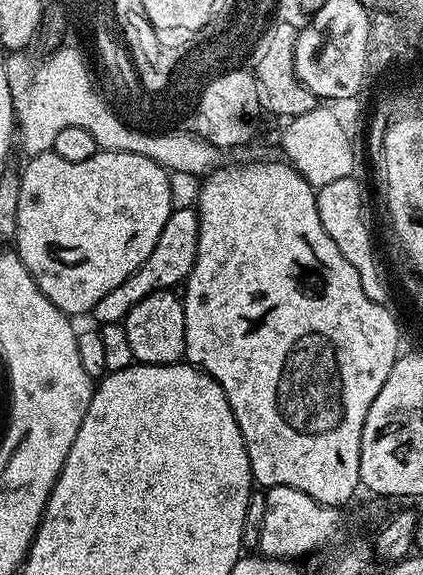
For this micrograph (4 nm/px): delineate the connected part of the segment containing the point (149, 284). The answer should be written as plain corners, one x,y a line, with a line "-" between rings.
194,208
173,209
160,238
156,238
156,246
152,246
152,254
148,254
144,263
124,282
120,282
120,286
116,286
116,290
104,294
104,298
100,298
100,302
96,302
92,313
92,319
96,322
95,325
123,323
126,315
132,310
132,306
136,306
136,302
148,298
148,294
174,290
185,285
192,266
196,262
196,246
198,245
199,234
200,222
198,221
198,213

